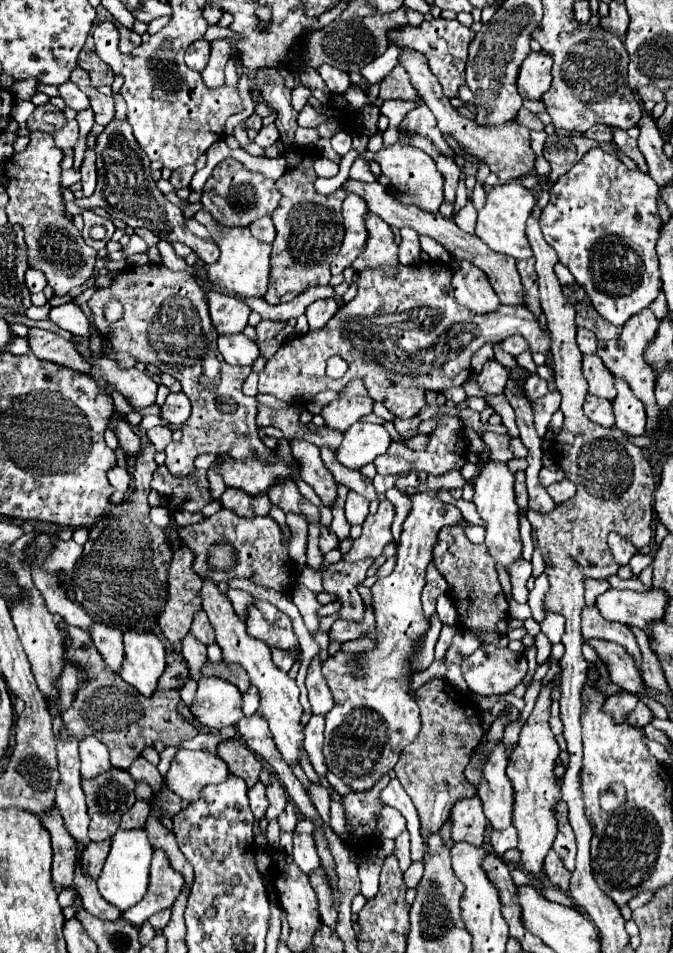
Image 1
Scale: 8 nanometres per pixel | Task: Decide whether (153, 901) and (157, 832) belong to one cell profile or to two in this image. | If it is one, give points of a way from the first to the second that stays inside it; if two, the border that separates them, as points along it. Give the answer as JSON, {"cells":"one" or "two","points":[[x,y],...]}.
{"cells":"two","points":[[153,849],[160,849],[166,853],[172,868],[184,877],[185,887]]}

